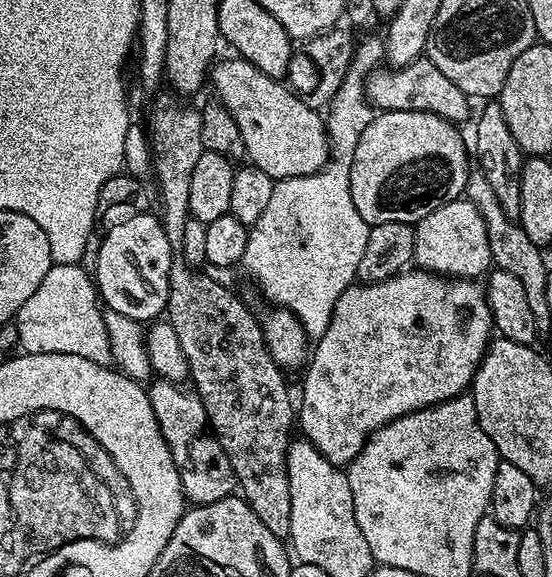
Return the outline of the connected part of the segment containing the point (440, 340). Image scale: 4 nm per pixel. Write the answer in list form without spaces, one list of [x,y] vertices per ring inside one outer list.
[[[414,267],[383,281],[351,283],[344,291],[344,295],[336,299],[336,307],[334,314],[330,316],[328,327],[324,335],[317,338],[315,345],[318,346],[315,349],[313,346],[308,357],[308,364],[305,366],[307,369],[306,378],[302,381],[302,405],[300,401],[300,408],[296,413],[297,424],[299,426],[302,424],[301,436],[311,441],[316,451],[320,451],[320,455],[324,455],[324,459],[328,459],[333,465],[349,466],[350,462],[354,461],[356,455],[360,455],[360,451],[366,446],[366,440],[389,421],[395,421],[404,415],[414,413],[417,409],[427,409],[433,405],[451,401],[453,397],[463,396],[474,384],[478,364],[482,362],[482,356],[486,354],[486,347],[492,340],[493,329],[494,318],[490,315],[490,302],[486,296],[486,290],[474,279],[451,279]]]

